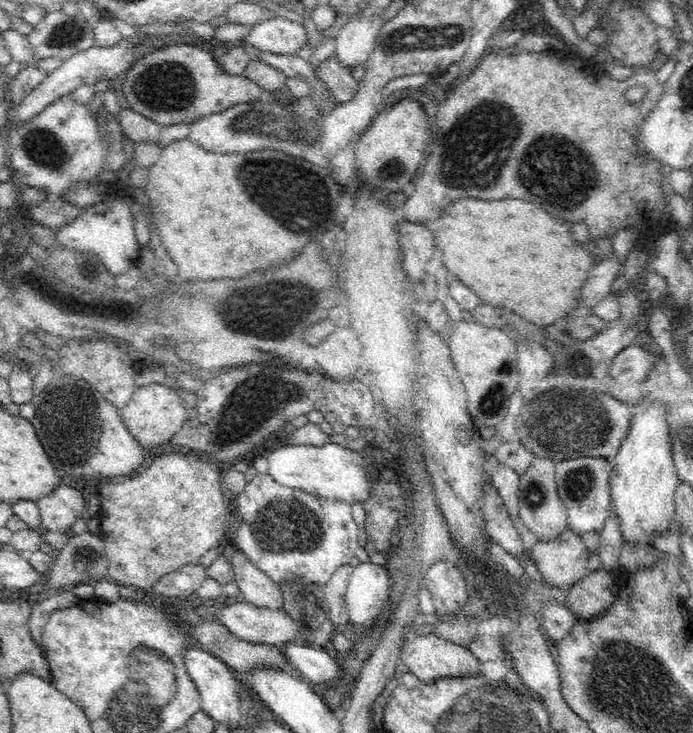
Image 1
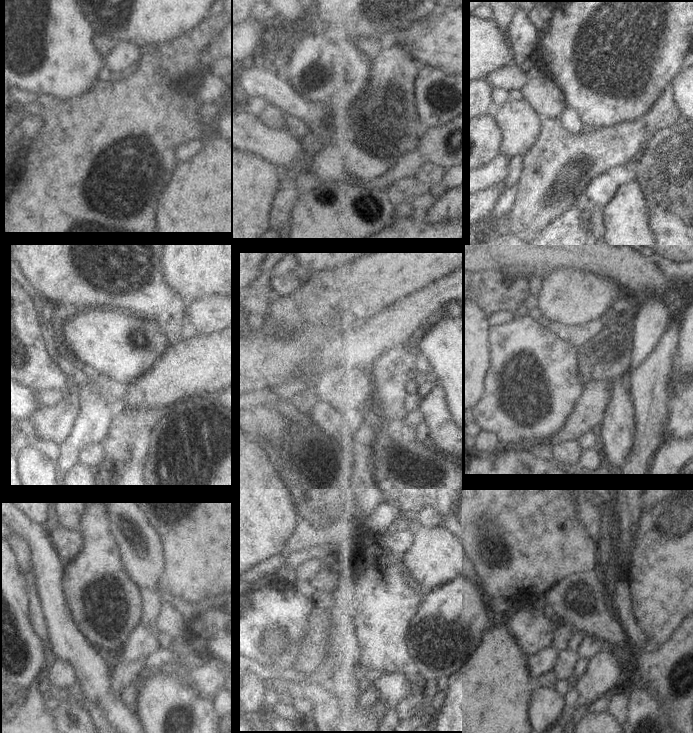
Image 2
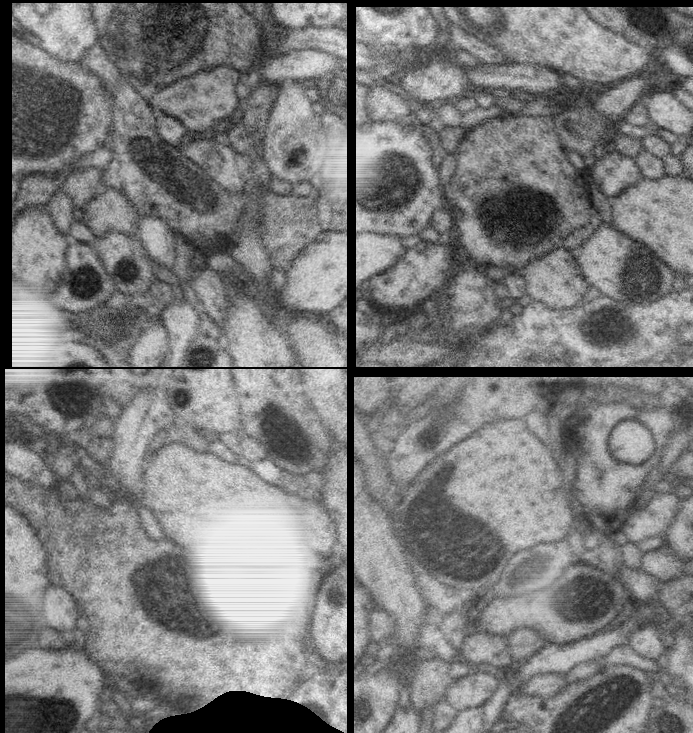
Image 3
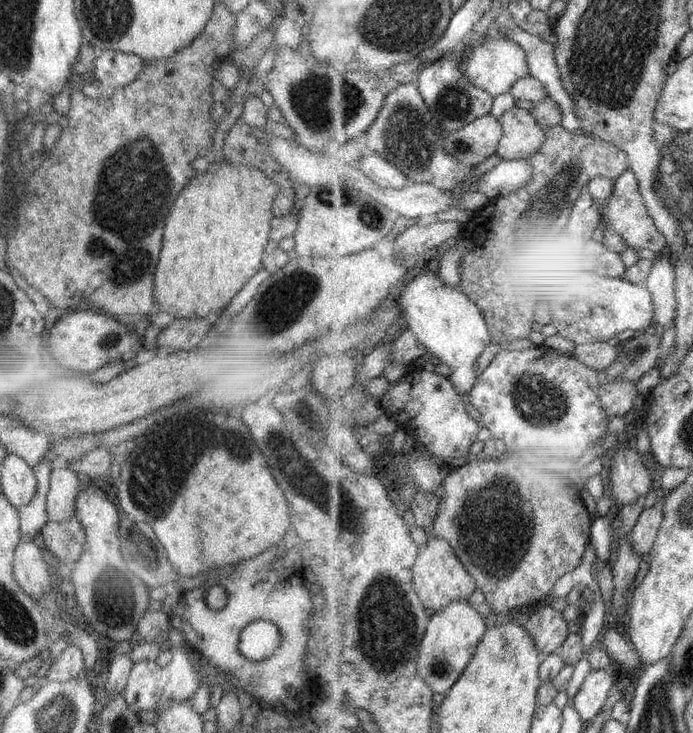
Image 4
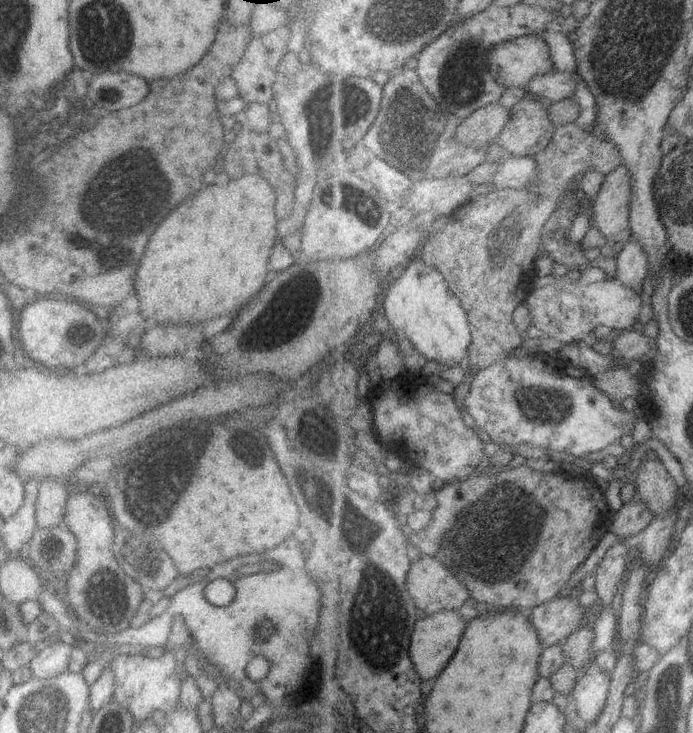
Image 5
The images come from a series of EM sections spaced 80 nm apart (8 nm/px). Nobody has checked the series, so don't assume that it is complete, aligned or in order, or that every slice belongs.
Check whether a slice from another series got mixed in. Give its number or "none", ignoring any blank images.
none

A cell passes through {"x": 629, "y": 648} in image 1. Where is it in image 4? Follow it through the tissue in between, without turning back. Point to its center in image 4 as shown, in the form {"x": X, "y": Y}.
{"x": 611, "y": 45}

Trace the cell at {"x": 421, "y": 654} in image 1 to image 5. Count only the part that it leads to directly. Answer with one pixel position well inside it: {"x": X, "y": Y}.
{"x": 610, "y": 210}

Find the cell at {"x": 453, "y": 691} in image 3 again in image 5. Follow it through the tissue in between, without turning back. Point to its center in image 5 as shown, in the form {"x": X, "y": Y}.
{"x": 6, "y": 489}

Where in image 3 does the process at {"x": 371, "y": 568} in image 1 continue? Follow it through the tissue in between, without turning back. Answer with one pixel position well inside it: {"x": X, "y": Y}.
{"x": 296, "y": 145}

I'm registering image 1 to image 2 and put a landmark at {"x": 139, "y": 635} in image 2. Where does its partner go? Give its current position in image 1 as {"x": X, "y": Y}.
{"x": 129, "y": 120}

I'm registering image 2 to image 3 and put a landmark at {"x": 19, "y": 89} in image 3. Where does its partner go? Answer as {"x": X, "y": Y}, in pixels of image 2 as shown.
{"x": 645, "y": 43}

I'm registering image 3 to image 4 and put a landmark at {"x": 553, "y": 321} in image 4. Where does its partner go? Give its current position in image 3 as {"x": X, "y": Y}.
{"x": 308, "y": 173}

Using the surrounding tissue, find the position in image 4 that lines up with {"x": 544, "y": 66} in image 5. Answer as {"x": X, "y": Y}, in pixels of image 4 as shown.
{"x": 533, "y": 72}

